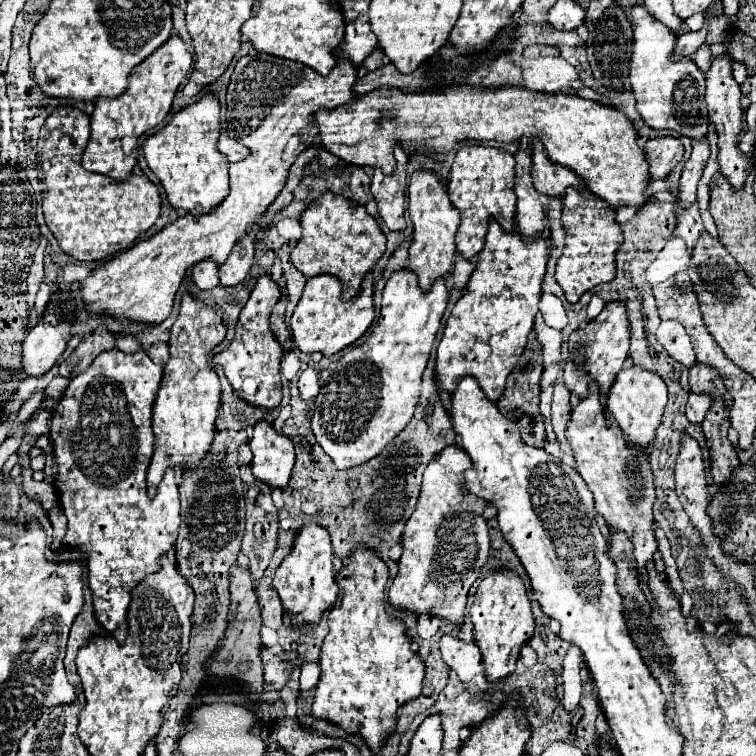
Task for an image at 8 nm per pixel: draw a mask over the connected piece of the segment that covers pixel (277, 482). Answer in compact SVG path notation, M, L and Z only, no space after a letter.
M260 421L254 427L254 437L250 441L252 449L252 473L258 481L266 483L272 489L286 489L288 481L292 477L292 467L294 467L294 447L292 441L284 433L276 433L274 427L270 427L266 421Z

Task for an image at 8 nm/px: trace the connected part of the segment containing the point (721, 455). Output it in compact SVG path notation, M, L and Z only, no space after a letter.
M714 399L702 423L702 431L708 443L708 451L710 451L710 471L712 471L714 483L718 485L724 483L728 475L740 465L738 453L728 439L728 427L730 427L728 413Z

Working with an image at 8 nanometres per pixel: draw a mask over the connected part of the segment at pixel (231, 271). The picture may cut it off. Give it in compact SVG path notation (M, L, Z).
M248 233L246 239L242 239L232 255L226 259L224 265L220 265L218 269L218 277L220 277L220 285L222 287L232 287L238 285L250 271L252 267L252 259L254 259L254 239Z

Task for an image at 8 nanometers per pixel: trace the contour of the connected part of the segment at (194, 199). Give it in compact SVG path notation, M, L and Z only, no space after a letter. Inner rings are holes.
M214 95L178 111L172 121L144 141L148 167L160 179L170 205L176 211L200 217L214 211L228 195L228 161L216 149L220 137L220 105Z

